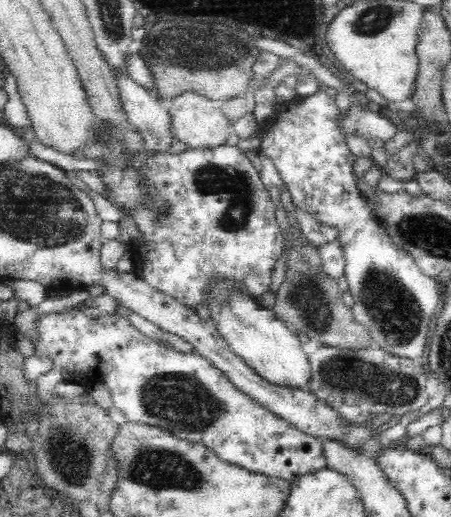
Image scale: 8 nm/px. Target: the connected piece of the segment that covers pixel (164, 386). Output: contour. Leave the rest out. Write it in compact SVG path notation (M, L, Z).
M75 309L59 314L45 314L37 323L37 329L40 339L33 341L35 353L49 354L54 367L66 369L65 379L82 384L88 391L95 383L105 382L113 396L114 406L124 413L128 422L162 427L180 439L204 443L226 463L290 483L303 475L326 468L321 443L316 437L296 429L291 423L284 421L284 418L240 391L204 356L158 348L154 339L142 334L130 320L117 313L102 314L91 320Z

